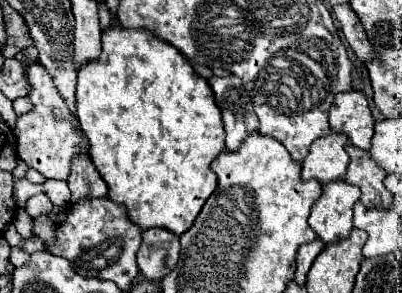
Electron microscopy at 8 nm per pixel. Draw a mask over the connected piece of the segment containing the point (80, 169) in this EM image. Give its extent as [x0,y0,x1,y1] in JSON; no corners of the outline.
[68,157,108,205]

